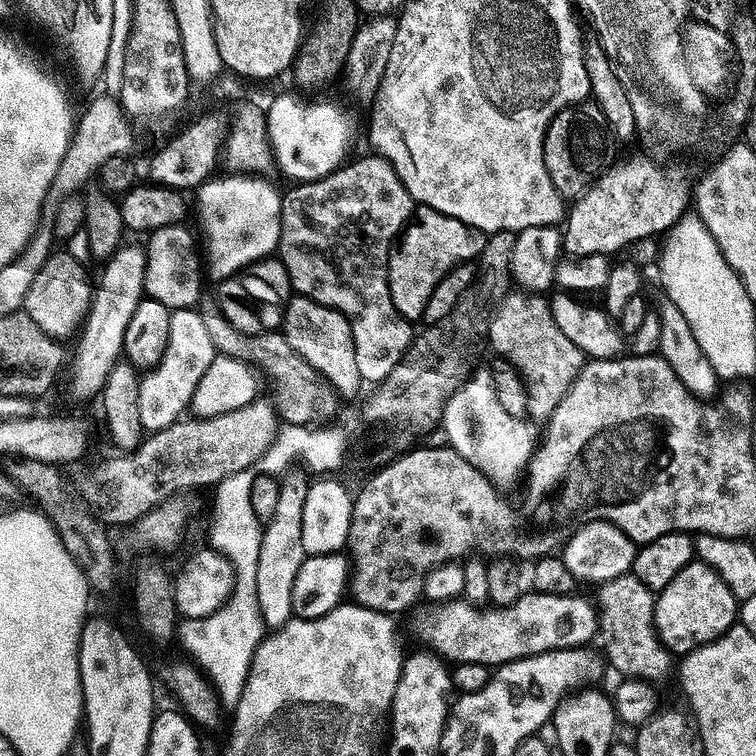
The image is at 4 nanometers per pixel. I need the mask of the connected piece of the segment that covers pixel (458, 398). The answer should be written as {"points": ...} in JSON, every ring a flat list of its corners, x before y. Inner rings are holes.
{"points":[[484,370,477,376,469,375,467,379,459,385,459,388,448,397,442,409,442,424,444,420,444,432,448,435,447,443,459,456,466,458,487,480,501,489,508,490,508,487,516,479,525,475,526,469,532,463,534,455,534,440,532,444,532,432,528,429,527,419,514,418,513,415,506,414,502,403,499,401,498,392,495,390,495,382,491,371]]}

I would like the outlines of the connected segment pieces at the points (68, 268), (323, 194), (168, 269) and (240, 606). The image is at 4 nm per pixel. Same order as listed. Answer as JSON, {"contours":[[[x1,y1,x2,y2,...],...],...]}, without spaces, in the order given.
{"contours":[[[68,250,53,251,45,264,39,265,34,286,24,299,23,311,38,322,38,326,47,336,52,336,61,342,67,341,67,336,75,337,87,321,88,311,92,308,94,297,93,281,88,281,85,265,71,255]],[[367,154,361,160,353,159,347,166,341,168,344,176,333,174,336,180,331,180,329,176,325,179,328,184,324,184,320,180,320,188,313,188,310,182,301,183,293,192,285,191,282,196,282,234,280,235,280,246,278,249,278,259,288,272,288,277,292,283,293,293,297,296,305,296,308,300,318,302,327,308,333,308,336,312,341,312,350,322,350,330,354,334,354,346,358,354,358,374,361,381,365,385,379,386,384,383,386,378,390,378,390,374,394,374,394,370,404,362,404,356,412,347,414,333,412,333,413,325,400,317,397,308,394,306,394,300,390,294,390,286,388,285,388,253,392,251,392,245,400,239,401,232,404,231,406,225,411,221,414,215,414,203,411,198,410,191,402,184,402,179,398,178,395,173,394,166,390,161,384,160,383,157,375,154]],[[172,224,147,237,146,282,144,290,149,300,162,302,162,306,177,309,195,309,200,300,200,256,196,253,196,240,192,232,180,224]],[[248,468,242,474,234,474,229,480,223,480,215,489,216,491,216,517,212,520,212,542,210,548,229,560,236,575,236,585,228,603,210,617,201,620,187,620,179,625,178,644,181,644,189,652,194,664,212,682,219,693,221,701,235,702,242,698,246,690,248,675,252,669,252,663,256,652,266,639,265,622,262,618,262,610,258,602,258,554,262,554,262,538,264,528,260,519,254,514,254,508,250,503,250,490,254,486,258,475,256,468]]]}

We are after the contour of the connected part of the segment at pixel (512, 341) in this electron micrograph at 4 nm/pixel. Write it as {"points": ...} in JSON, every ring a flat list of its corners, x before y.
{"points":[[513,291,495,305,496,313,486,324,486,340,492,343,497,357,508,360,520,373,528,391,528,416,533,421,546,422,570,390,570,386,584,369,586,357,582,350,570,342,558,327,546,327,538,306,544,302,540,296,523,296]]}

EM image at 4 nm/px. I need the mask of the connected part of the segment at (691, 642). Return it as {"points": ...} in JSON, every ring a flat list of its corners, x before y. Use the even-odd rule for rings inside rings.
{"points":[[693,562,666,586,666,590,656,597,656,632,660,636,660,641,664,647,672,653,673,657,683,658,691,652,697,652,699,648,704,648,707,644,713,644,716,640,721,640,730,629,737,627,740,619,741,601,736,599,730,586,711,568,699,562]]}

